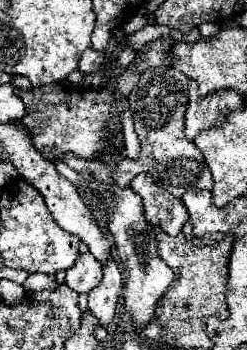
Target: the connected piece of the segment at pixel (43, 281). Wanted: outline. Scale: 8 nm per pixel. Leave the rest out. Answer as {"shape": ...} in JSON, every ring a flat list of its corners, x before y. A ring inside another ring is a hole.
{"shape":[[30,274,24,280,24,290,26,292,42,292,42,290,54,290,58,284,54,280,54,276,46,276,46,274]]}

